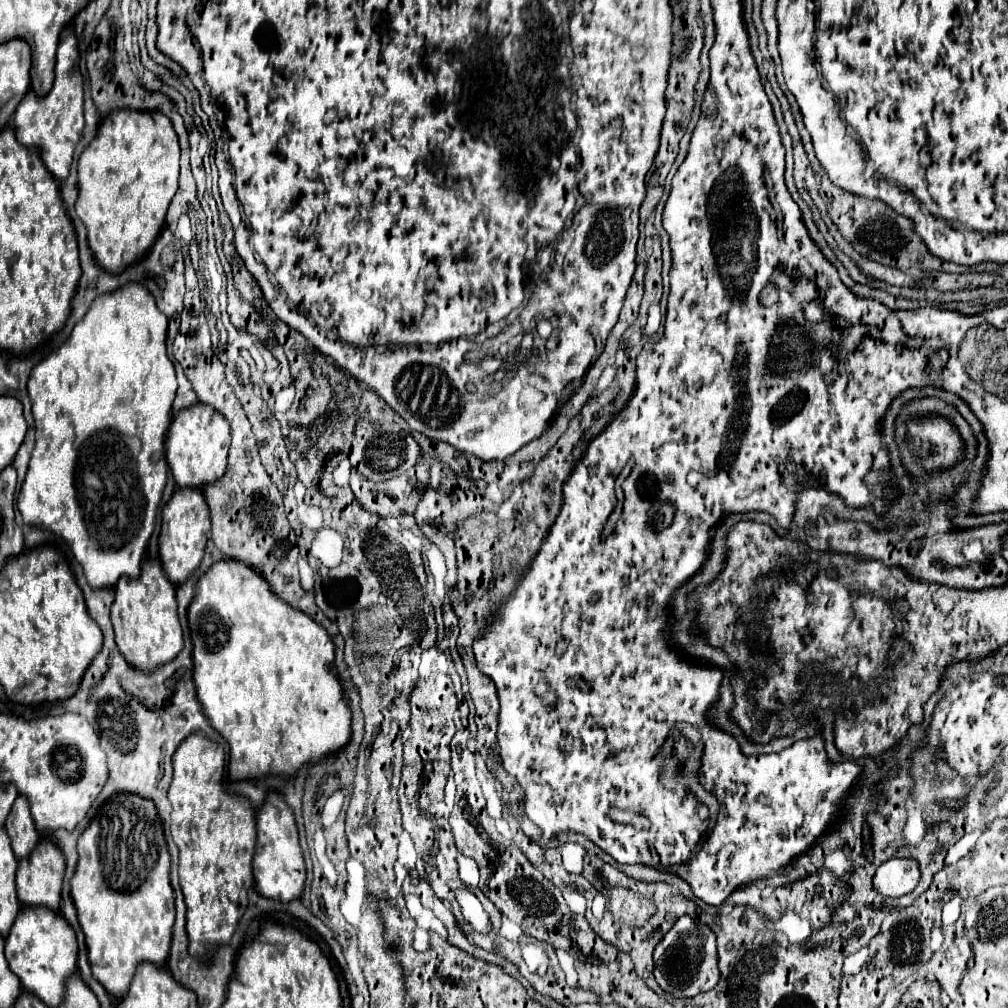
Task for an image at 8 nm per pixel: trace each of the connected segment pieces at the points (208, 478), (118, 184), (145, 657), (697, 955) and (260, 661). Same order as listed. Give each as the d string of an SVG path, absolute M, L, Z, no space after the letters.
M196 403L176 413L166 439L166 457L170 471L176 479L176 485L180 489L200 489L208 483L218 481L226 473L228 447L230 447L230 427L226 419L210 405Z
M112 111L112 115L102 121L96 139L92 139L80 155L76 201L76 213L88 229L90 249L102 269L120 275L126 267L144 259L144 255L152 249L152 243L164 227L168 205L178 189L178 163L178 135L166 115L146 111Z
M158 559L142 563L142 573L136 580L122 576L116 585L116 599L112 603L112 623L116 645L128 665L140 671L154 671L170 663L182 649L182 627L178 621L176 587L166 579Z
M680 917L654 949L654 977L660 987L674 997L694 997L716 987L720 979L716 957L716 935L708 925L694 923L690 917Z
M234 559L216 561L204 573L204 577L200 579L200 583L196 587L196 597L194 597L194 601L192 601L190 609L188 609L188 623L190 623L190 631L192 631L192 643L194 643L192 659L194 659L196 693L198 693L198 699L202 703L202 711L208 717L210 725L230 745L230 759L232 759L232 765L228 765L230 781L258 779L258 777L266 777L266 775L296 777L296 773L300 771L302 765L306 765L306 763L316 765L324 757L336 757L338 751L344 749L344 745L348 743L350 733L352 733L352 711L350 711L348 701L344 699L344 687L342 687L338 675L334 673L334 655L336 655L334 641L332 641L330 633L318 621L314 621L310 615L290 607L280 597L276 597L276 593L268 587L268 583L264 581L264 577L260 573L256 573L252 567L248 567L248 565L240 563L240 561L234 561Z

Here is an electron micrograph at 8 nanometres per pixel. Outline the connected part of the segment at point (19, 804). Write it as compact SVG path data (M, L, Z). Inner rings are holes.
M22 795L16 799L16 803L8 815L6 833L12 839L12 851L16 853L18 859L28 855L28 851L32 851L32 847L36 847L36 843L38 843L38 831L34 827L32 815L30 815L28 801Z

